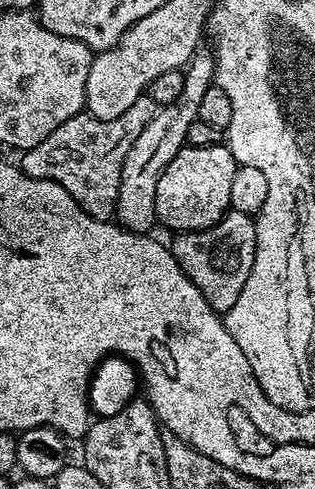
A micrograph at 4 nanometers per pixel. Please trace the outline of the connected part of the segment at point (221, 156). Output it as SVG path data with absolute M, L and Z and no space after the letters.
M225 144L196 147L186 145L164 167L156 183L156 218L173 231L190 233L193 229L207 229L225 217L230 209L232 175L238 162Z

